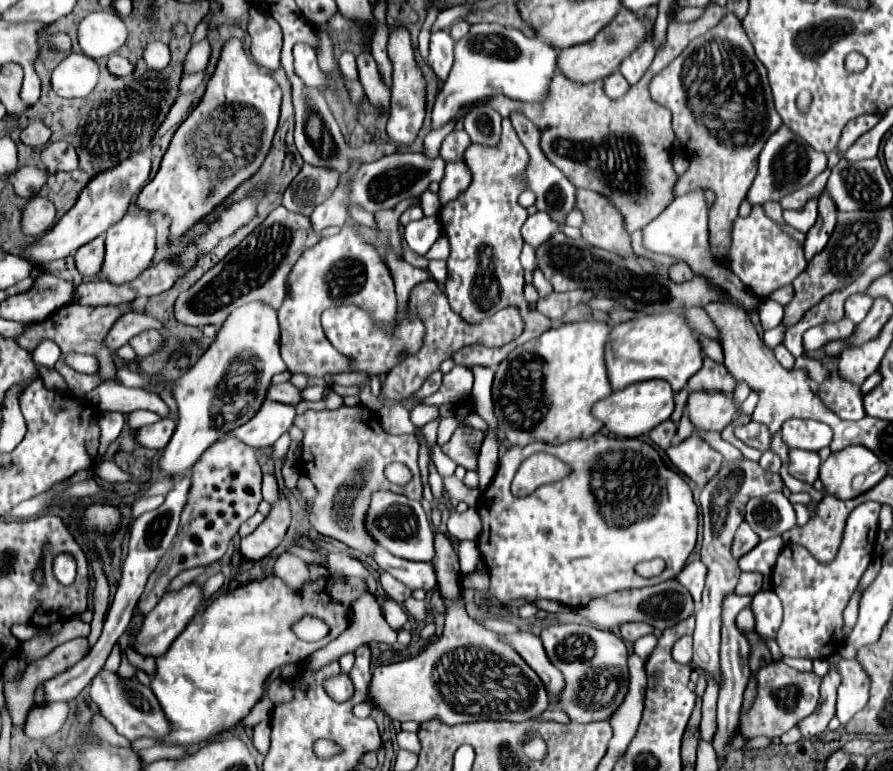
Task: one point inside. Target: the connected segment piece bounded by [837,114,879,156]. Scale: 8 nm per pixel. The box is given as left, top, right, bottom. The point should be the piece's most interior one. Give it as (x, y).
(861, 124)

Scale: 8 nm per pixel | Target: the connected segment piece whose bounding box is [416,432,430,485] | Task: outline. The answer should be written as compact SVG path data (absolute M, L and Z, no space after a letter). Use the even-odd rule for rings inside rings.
M417 432L416 437L419 440L420 448L419 448L419 468L422 477L423 485L428 483L429 471L428 471L428 463L429 463L429 454L427 449L427 444L425 438L422 436L421 433Z

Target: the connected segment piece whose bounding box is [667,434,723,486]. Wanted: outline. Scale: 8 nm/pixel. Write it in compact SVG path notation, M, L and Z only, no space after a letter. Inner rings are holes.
M691 434L681 444L671 446L667 450L667 456L697 486L705 486L707 480L717 474L723 462L723 456L697 434Z

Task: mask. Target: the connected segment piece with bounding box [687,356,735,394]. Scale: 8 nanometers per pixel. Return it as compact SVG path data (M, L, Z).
M705 356L703 368L695 376L691 376L687 386L691 390L723 390L731 394L735 388L735 378L727 372L723 364Z

